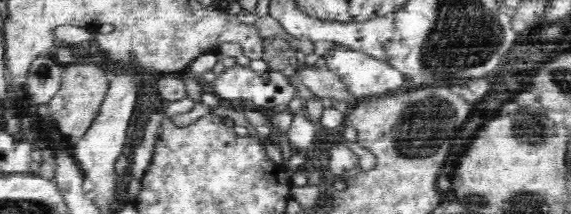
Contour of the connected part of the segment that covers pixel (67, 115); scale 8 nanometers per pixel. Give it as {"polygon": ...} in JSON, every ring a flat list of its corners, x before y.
{"polygon":[[76,63,64,65,58,93,50,100,49,117,54,127,64,135,69,143,76,145,96,119,103,99,109,88,110,75,96,63]]}

